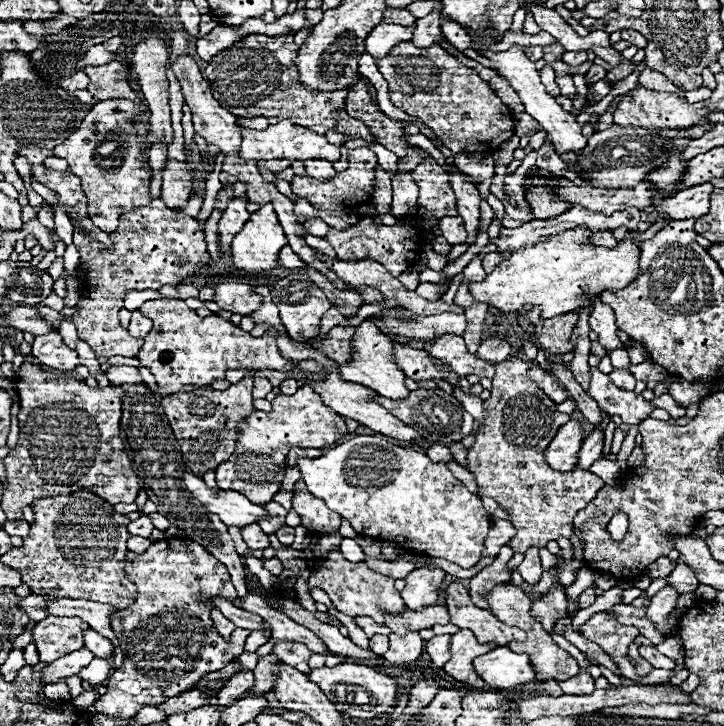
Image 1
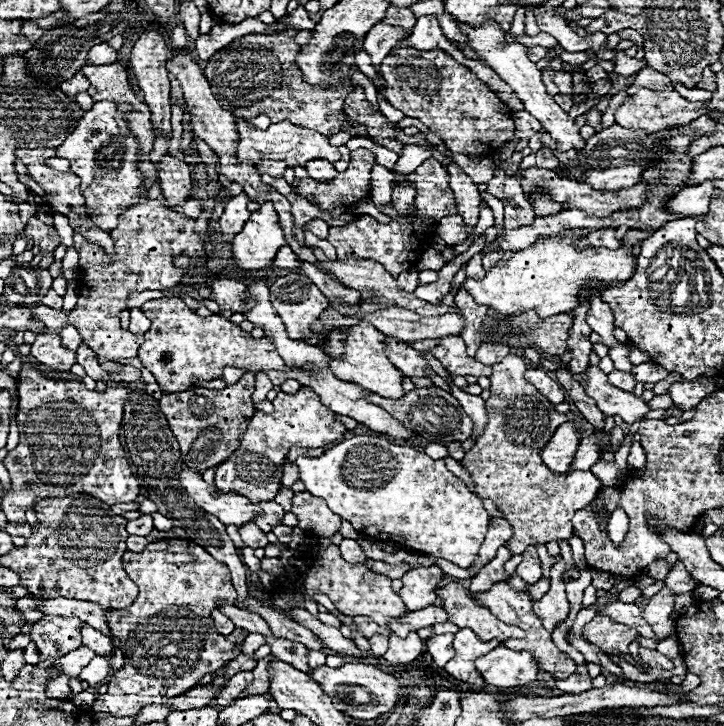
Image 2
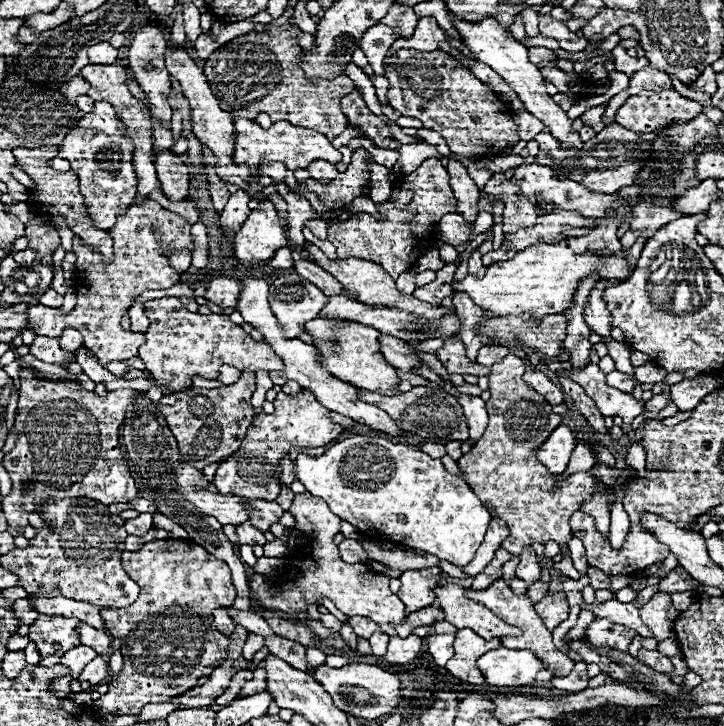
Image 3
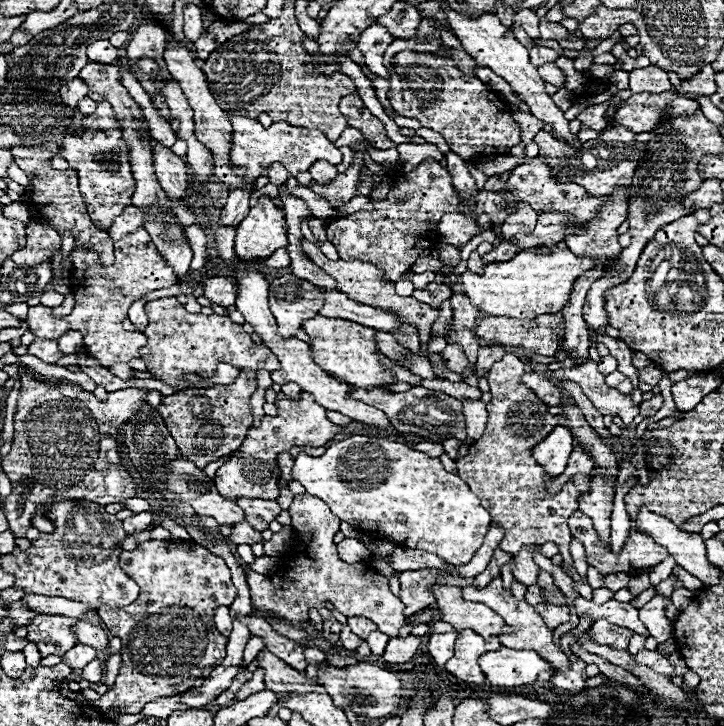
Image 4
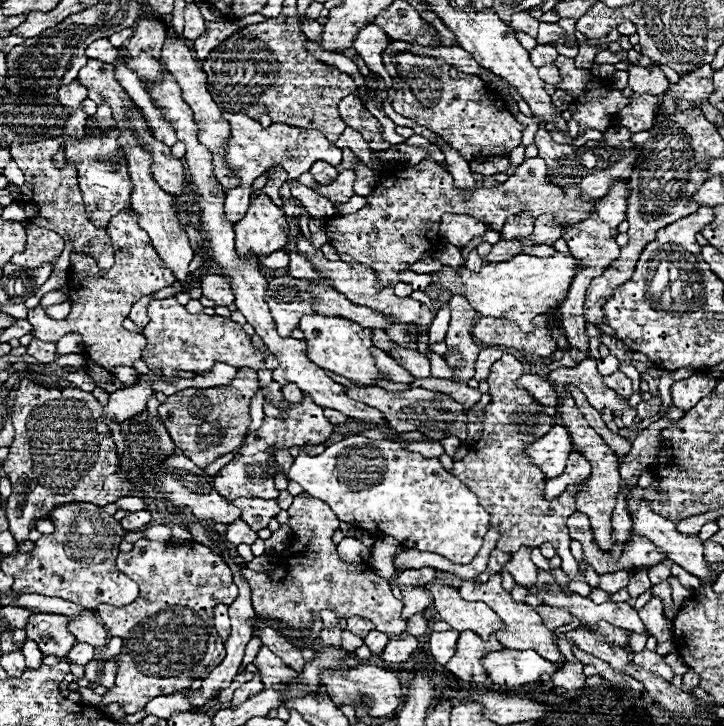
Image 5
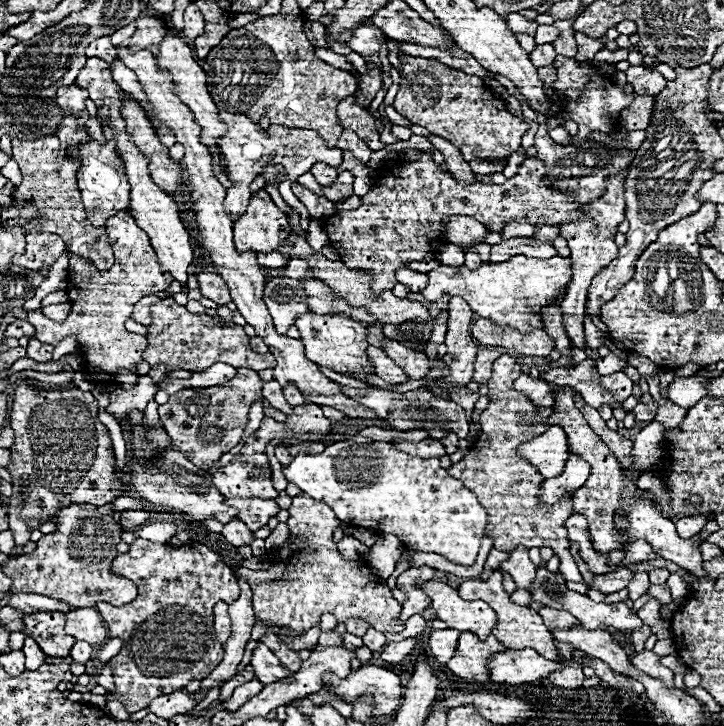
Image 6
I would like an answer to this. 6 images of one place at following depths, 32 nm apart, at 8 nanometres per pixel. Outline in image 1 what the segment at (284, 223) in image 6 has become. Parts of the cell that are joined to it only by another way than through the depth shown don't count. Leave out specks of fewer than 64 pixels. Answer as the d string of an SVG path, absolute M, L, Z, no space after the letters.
M264 204L258 212L254 212L250 216L250 220L244 224L244 228L234 236L232 240L232 262L238 270L244 270L248 274L264 274L270 272L274 268L278 268L278 254L280 250L288 246L286 234L276 218L276 212L272 208L272 204Z

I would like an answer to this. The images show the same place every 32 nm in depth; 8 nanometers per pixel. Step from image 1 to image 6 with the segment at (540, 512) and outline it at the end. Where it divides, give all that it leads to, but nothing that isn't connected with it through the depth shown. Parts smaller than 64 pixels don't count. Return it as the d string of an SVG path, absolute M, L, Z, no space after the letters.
M502 354L502 366L492 368L492 378L488 380L488 406L482 412L482 432L480 438L472 444L470 452L458 462L452 464L448 470L450 476L462 480L466 488L470 488L476 496L478 502L484 506L488 512L488 526L486 532L494 534L494 548L512 552L518 546L528 546L528 548L542 548L550 546L556 556L560 556L559 570L567 581L584 583L590 588L596 588L600 592L612 594L628 586L632 578L632 570L622 568L618 572L608 572L602 576L596 576L596 580L591 583L586 582L578 567L568 552L570 540L564 528L566 518L572 514L572 494L562 496L554 504L544 504L540 502L540 488L542 488L542 474L528 462L518 456L520 444L544 434L550 424L546 416L540 416L538 412L544 410L536 404L532 404L522 392L514 390L514 380L522 374L522 364L516 362L516 358Z

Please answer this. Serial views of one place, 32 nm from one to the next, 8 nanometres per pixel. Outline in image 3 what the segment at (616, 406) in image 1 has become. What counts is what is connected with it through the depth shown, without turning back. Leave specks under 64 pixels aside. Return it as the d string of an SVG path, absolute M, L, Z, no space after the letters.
M586 364L586 368L582 368L580 372L566 370L566 376L576 380L584 388L584 392L596 402L598 410L604 416L620 416L626 424L632 424L636 416L644 414L644 402L636 400L632 394L608 386L606 376L596 364Z

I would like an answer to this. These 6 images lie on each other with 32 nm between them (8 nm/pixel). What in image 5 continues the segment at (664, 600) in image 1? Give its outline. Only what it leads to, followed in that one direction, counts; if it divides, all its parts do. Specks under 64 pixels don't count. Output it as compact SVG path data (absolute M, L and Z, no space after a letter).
M652 598L646 606L640 610L640 620L648 628L650 636L654 636L658 642L666 642L672 638L672 620L664 616L664 604L660 598Z

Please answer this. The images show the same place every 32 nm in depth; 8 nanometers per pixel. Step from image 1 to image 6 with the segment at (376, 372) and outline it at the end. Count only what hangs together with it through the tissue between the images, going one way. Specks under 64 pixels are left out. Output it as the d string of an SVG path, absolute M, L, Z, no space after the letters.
M302 314L296 320L296 326L302 334L302 342L306 344L306 356L316 362L318 366L330 368L334 372L340 372L344 376L368 382L366 378L374 374L374 366L370 364L370 358L366 354L368 342L368 328L358 324L356 320L342 316L342 314Z

